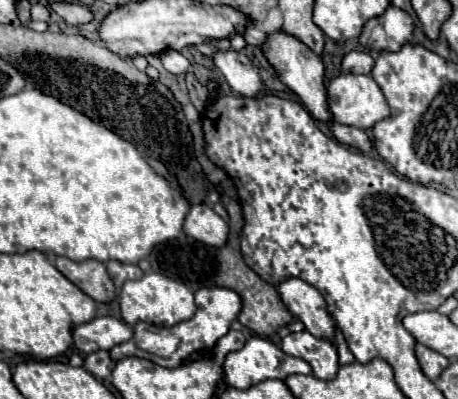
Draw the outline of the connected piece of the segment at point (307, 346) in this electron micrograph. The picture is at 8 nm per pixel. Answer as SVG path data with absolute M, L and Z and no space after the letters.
M308 331L290 333L282 339L282 351L294 357L300 357L310 363L316 379L334 379L338 373L338 355L336 347L326 339L316 339Z

